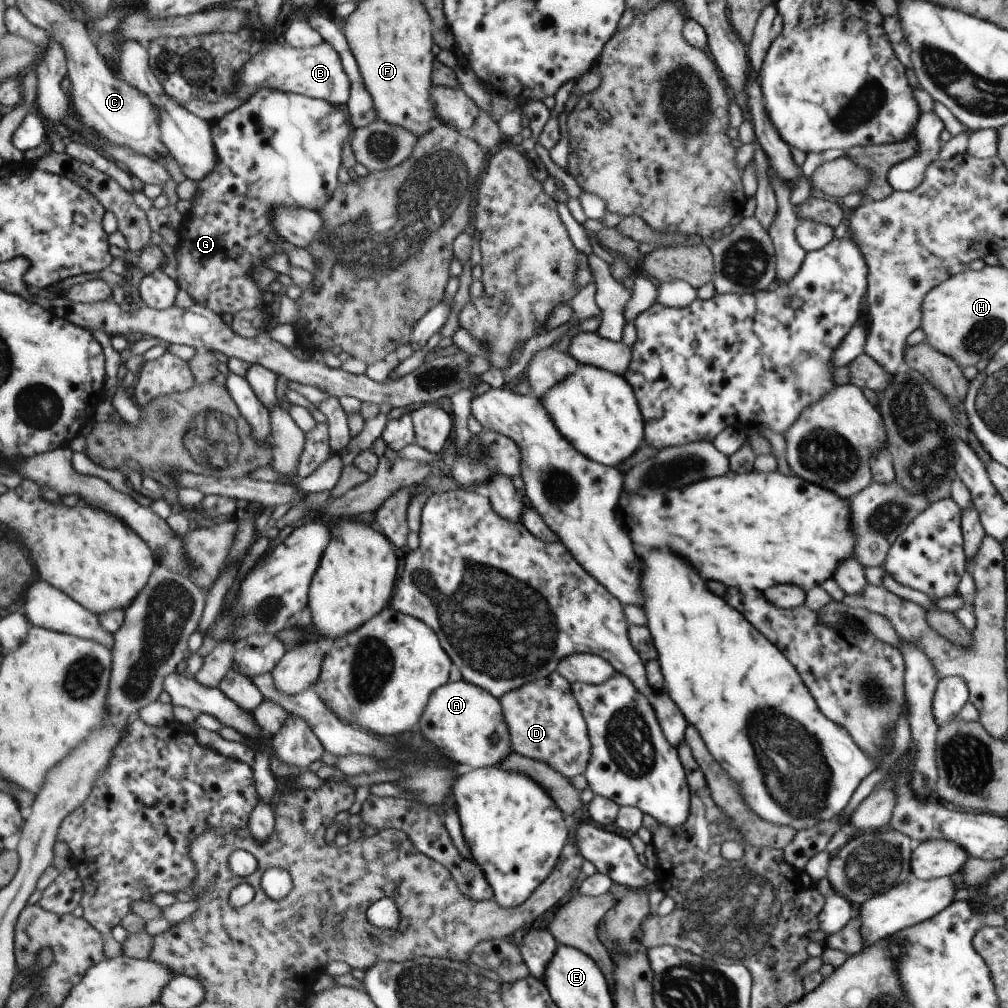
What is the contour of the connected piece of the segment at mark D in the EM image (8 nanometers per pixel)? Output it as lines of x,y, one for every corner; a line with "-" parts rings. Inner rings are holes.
557,670
545,678
522,684
519,688
513,688
505,695
498,697
503,700
503,712
507,712
507,728
511,728
511,744
515,744
515,753
518,755
548,764
555,772
560,772
567,779
577,774
583,774
589,763
589,734
583,720
582,709
573,694
569,690
569,682
561,676

